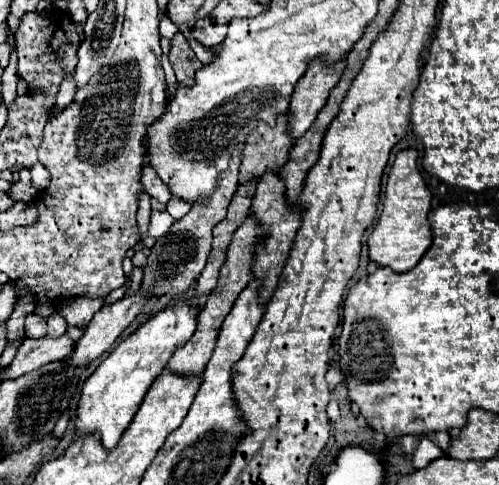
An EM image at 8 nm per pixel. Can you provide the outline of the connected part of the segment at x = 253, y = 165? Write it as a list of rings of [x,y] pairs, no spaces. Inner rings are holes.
[[[286,114],[278,116],[276,126],[258,124],[258,128],[248,136],[242,164],[239,168],[239,181],[248,182],[260,178],[268,170],[278,170],[292,148],[292,138],[286,132]]]

